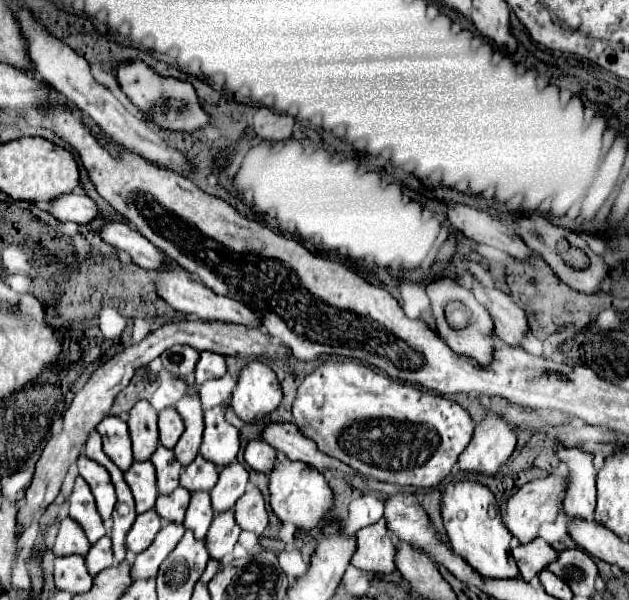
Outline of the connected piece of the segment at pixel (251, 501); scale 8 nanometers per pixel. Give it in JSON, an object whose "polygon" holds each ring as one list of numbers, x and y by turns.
{"polygon":[[255,487,247,491,243,497,233,507,235,513,235,523,243,531,251,531,255,535,261,535,267,527,267,511,265,511,265,501,261,491]]}

